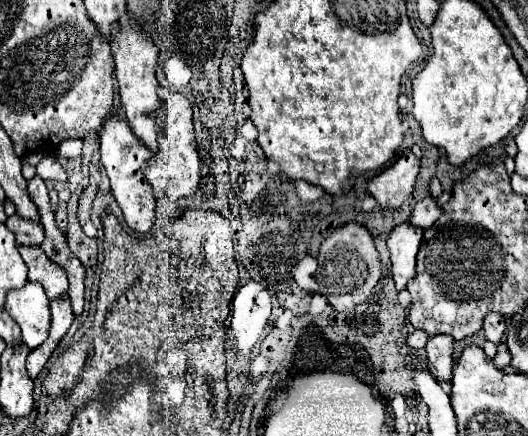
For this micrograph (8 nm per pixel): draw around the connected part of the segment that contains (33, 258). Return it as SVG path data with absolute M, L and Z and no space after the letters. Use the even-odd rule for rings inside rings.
M19 246L19 254L29 268L29 280L39 282L49 300L67 292L67 274L63 268L59 268L59 264L51 264L51 260L47 260L47 254L43 254L41 246Z

